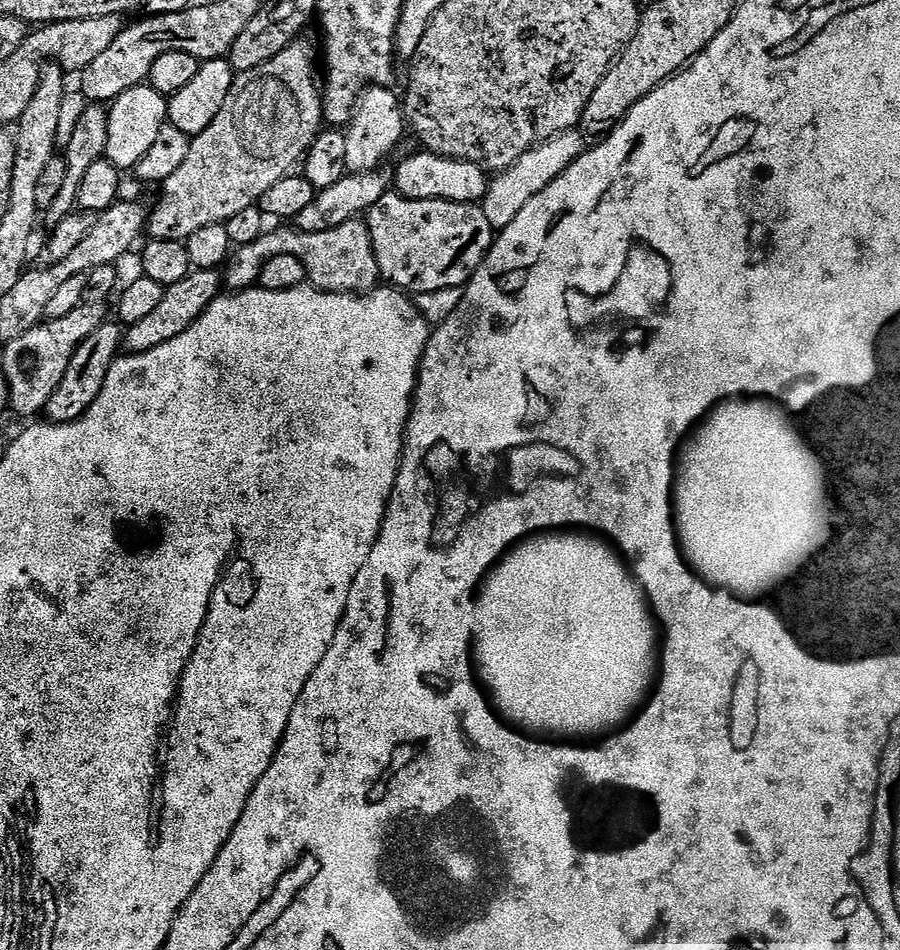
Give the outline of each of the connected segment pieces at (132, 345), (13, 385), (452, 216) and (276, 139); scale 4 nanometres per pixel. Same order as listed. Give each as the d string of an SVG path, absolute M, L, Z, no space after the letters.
M198 268L189 276L182 278L182 282L167 285L162 302L142 322L127 325L124 333L123 347L129 353L149 352L154 346L162 346L162 342L170 342L170 338L178 338L182 330L190 330L194 322L222 295L222 276L215 268Z
M82 303L70 310L66 318L45 319L26 330L22 338L14 338L3 345L2 371L10 386L10 408L13 413L16 411L20 416L32 416L28 418L36 418L43 413L54 390L58 390L58 382L62 382L62 374L66 374L70 366L70 358L74 358L74 350L78 350L78 346L82 346L82 342L86 342L86 338L90 338L90 334L94 334L94 330L98 330L98 326L106 322L104 309L106 308L103 303Z
M395 190L378 198L366 213L381 277L409 294L463 289L492 249L494 229L480 204L411 200Z
M297 38L292 41L290 46L286 46L286 50L282 50L282 54L278 54L274 58L270 58L270 62L262 62L262 66L254 66L254 70L246 70L239 73L236 81L230 86L230 94L226 94L226 102L222 105L222 110L218 114L218 118L214 118L214 122L210 126L206 126L206 130L202 130L202 134L192 137L192 145L190 146L190 154L186 157L186 162L182 162L182 166L176 173L170 174L170 178L166 178L162 185L164 193L160 196L160 201L148 212L148 223L146 232L153 240L178 240L187 241L190 234L194 234L194 230L202 230L202 226L214 226L215 224L227 225L230 218L234 218L234 214L238 214L241 210L246 210L253 206L259 205L266 190L274 186L276 182L293 171L292 168L296 163L298 165L305 159L305 155L311 145L315 142L316 137L322 131L324 124L324 102L322 99L322 88L318 83L318 68L312 65L312 59L317 59L318 52L312 49L311 44L304 40L305 38Z

